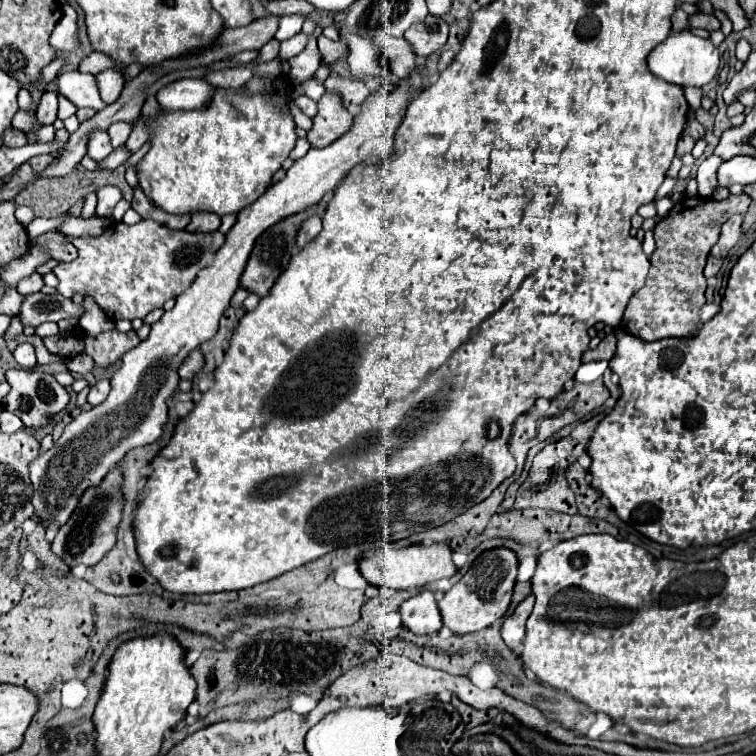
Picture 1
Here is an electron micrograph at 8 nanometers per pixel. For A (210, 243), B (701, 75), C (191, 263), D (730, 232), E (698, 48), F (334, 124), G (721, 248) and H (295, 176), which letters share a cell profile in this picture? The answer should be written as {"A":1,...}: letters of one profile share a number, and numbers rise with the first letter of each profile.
{"A":1,"B":2,"C":1,"D":3,"E":2,"F":4,"G":3,"H":5}

